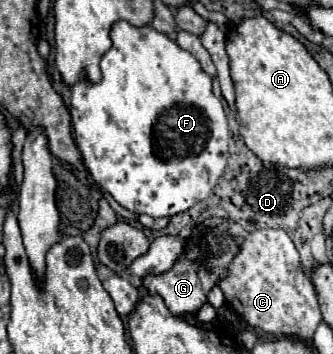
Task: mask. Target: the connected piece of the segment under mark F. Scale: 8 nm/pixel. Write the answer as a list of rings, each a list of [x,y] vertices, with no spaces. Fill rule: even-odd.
[[[115,22],[115,26],[111,28],[111,40],[113,40],[111,50],[107,50],[101,56],[101,62],[99,62],[103,78],[99,82],[79,80],[79,82],[75,82],[71,86],[71,106],[69,106],[69,112],[71,112],[71,118],[73,118],[75,140],[77,140],[77,146],[79,146],[81,154],[83,154],[85,166],[91,172],[93,180],[105,192],[109,192],[127,210],[137,212],[137,214],[149,214],[153,218],[157,218],[157,216],[167,216],[169,218],[169,216],[181,214],[181,212],[193,208],[197,202],[205,200],[211,194],[213,186],[217,184],[219,176],[225,170],[225,164],[227,164],[227,144],[229,144],[229,126],[227,126],[227,118],[225,118],[221,100],[213,96],[213,92],[211,92],[211,76],[201,70],[197,58],[193,54],[189,54],[187,50],[179,48],[175,40],[171,40],[167,34],[157,32],[149,24],[147,26],[131,26],[129,22]]]

